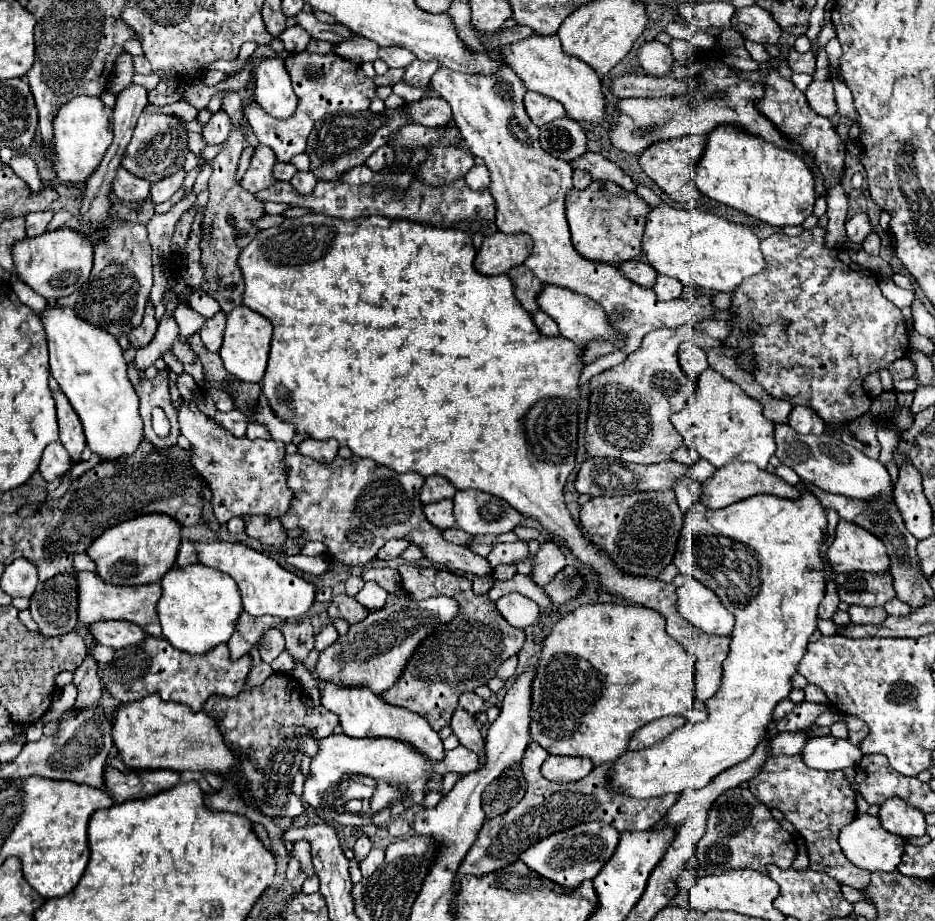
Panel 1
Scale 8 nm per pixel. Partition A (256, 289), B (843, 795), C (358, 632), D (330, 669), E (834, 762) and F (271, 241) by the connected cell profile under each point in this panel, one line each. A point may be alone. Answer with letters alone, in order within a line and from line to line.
A F
B
C D
E

